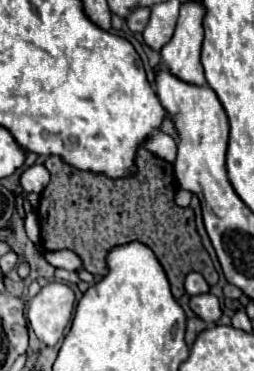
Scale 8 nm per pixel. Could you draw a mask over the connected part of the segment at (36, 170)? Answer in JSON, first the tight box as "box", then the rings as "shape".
{"box":[21,165,49,193],"shape":[[[31,165],[21,173],[21,187],[25,193],[41,193],[49,183],[49,171],[43,165]]]}

